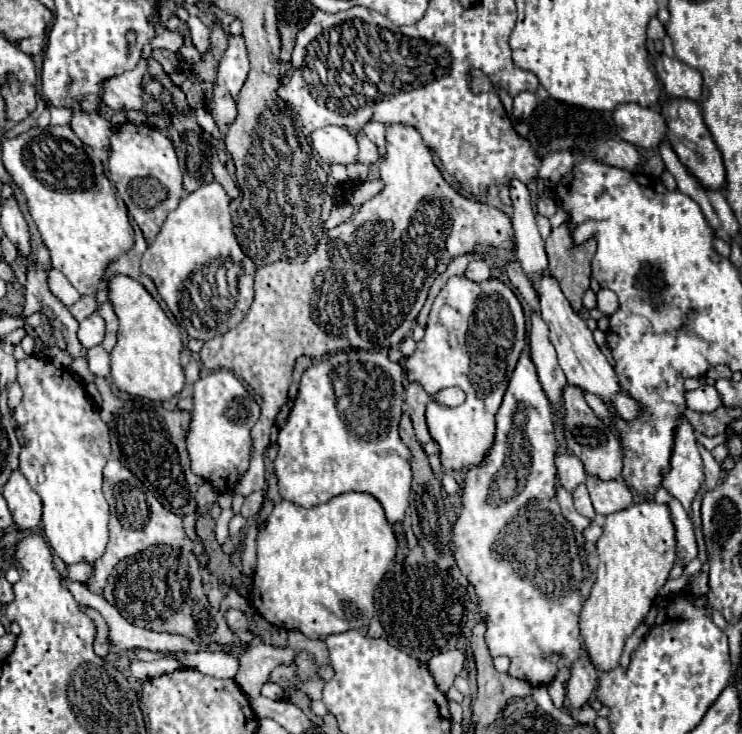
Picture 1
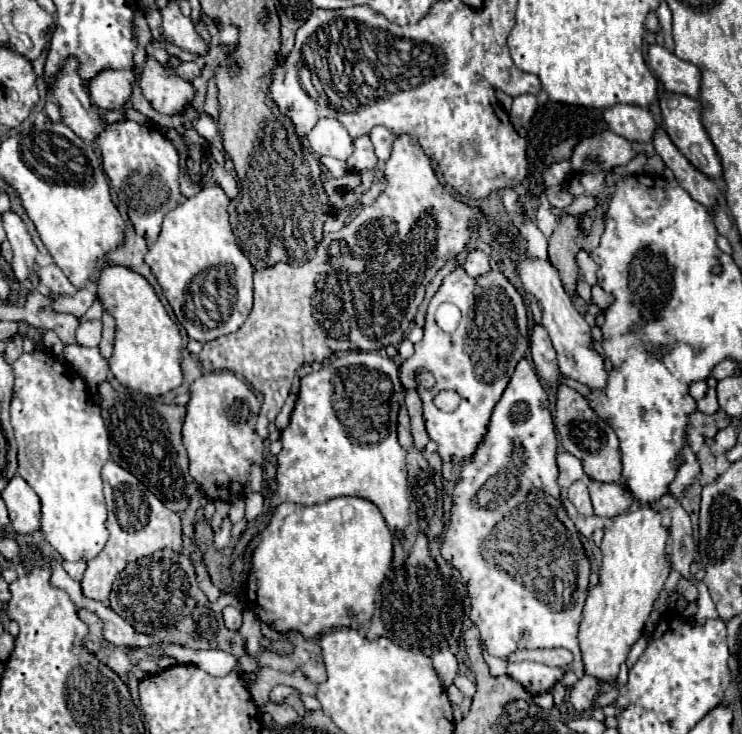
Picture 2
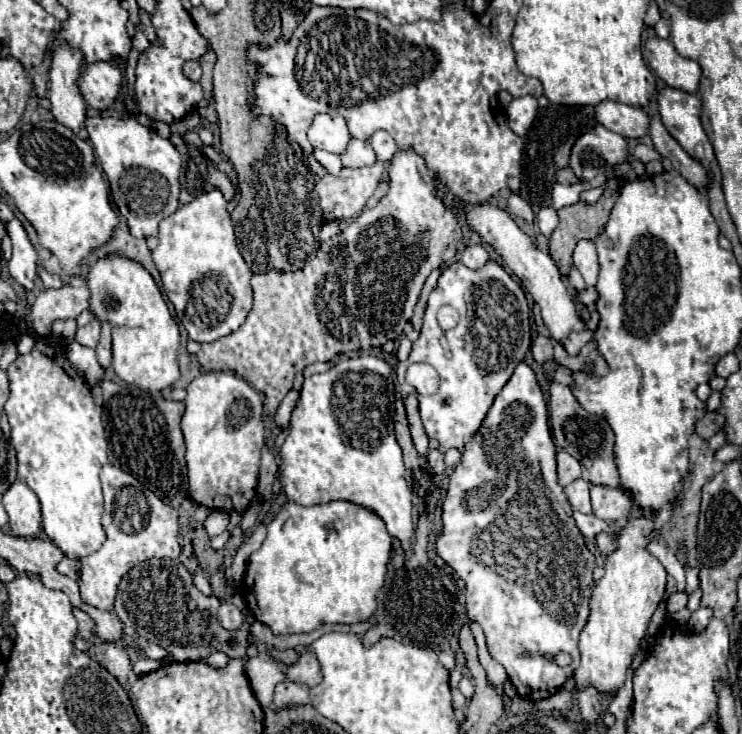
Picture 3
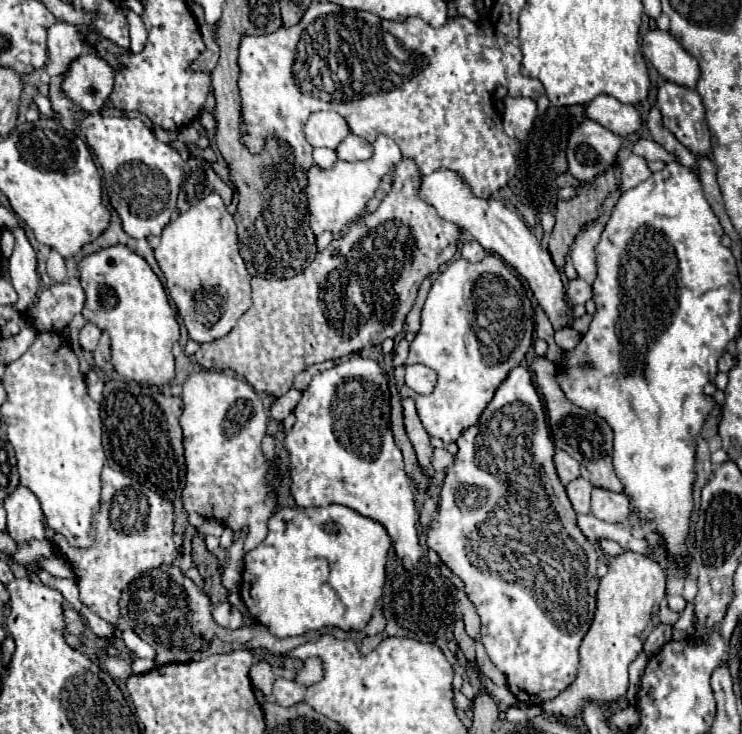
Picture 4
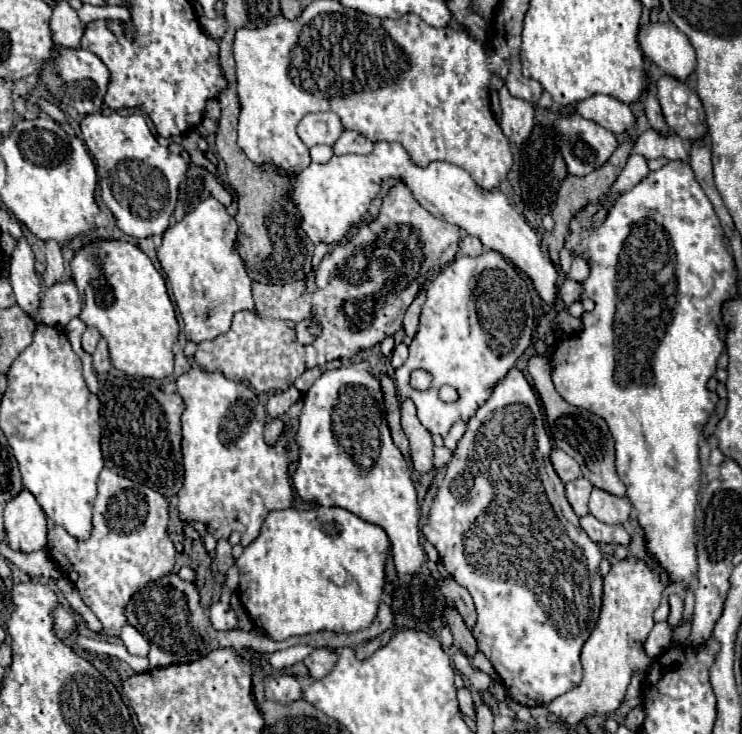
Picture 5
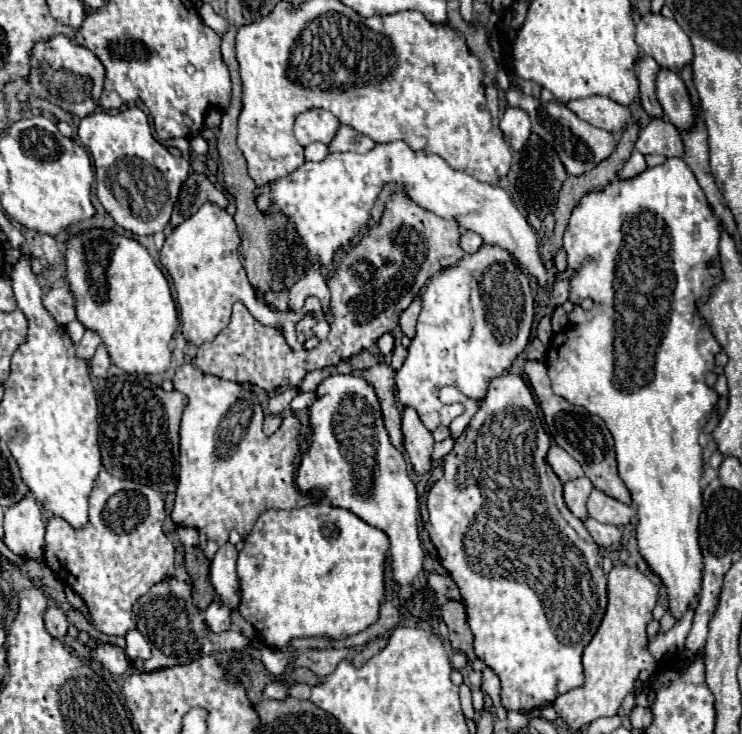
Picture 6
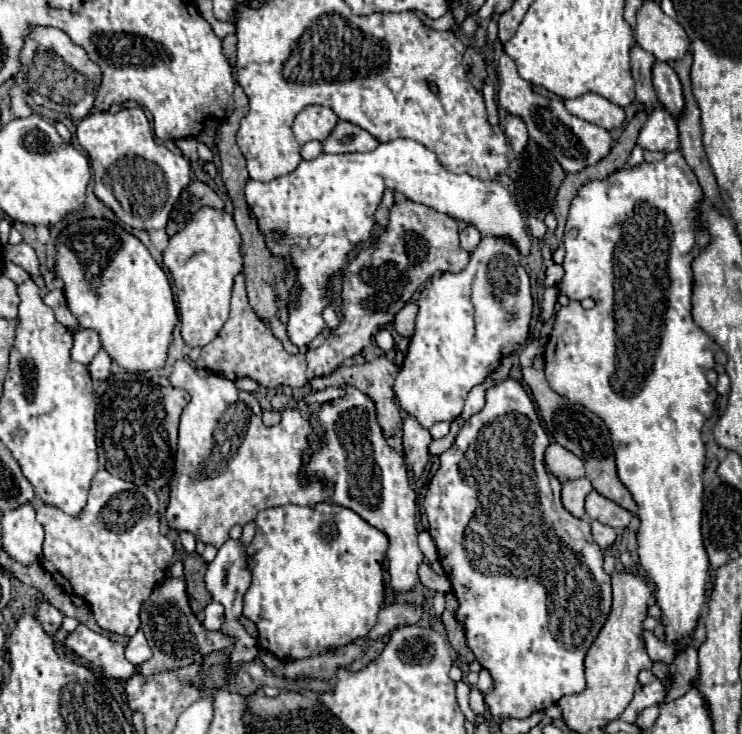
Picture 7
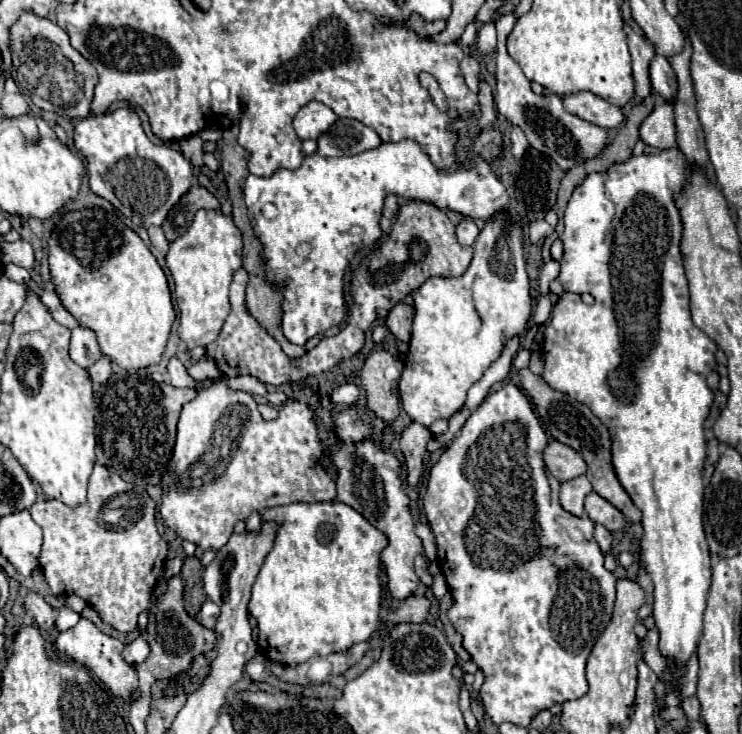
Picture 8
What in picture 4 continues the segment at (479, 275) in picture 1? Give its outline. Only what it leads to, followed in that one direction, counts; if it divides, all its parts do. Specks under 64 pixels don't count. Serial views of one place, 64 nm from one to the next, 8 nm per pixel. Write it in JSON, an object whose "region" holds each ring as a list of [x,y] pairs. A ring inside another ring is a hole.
{"region":[[[470,240],[470,242],[462,244],[460,254],[462,254],[462,258],[466,258],[470,262],[480,262],[486,256],[486,250],[476,240]]]}

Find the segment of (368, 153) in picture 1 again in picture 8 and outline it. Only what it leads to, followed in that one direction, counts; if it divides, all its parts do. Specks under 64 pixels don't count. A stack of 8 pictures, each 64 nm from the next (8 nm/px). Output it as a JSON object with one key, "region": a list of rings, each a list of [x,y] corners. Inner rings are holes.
{"region":[[[338,118],[328,132],[318,138],[320,156],[354,156],[382,144],[380,136],[352,118]]]}

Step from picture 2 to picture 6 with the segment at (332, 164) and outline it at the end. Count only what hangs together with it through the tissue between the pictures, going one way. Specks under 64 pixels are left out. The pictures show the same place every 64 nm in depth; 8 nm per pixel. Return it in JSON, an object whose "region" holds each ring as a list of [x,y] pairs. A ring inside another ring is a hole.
{"region":[[[314,142],[314,144],[308,144],[308,146],[304,148],[306,160],[312,160],[312,162],[320,162],[326,154],[328,154],[328,146],[322,144],[322,142]]]}

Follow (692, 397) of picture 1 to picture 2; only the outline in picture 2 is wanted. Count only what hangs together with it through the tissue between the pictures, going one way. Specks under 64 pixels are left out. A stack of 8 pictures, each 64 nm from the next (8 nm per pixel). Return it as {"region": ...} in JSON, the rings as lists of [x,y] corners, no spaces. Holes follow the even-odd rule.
{"region":[[[710,388],[706,392],[706,396],[702,400],[698,400],[698,410],[704,412],[704,414],[714,414],[718,408],[720,406],[718,406],[718,398],[716,398],[716,390]]]}

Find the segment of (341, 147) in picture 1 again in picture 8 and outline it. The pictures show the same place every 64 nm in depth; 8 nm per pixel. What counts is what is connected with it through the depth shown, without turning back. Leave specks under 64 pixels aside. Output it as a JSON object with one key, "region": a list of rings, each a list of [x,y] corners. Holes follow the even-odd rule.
{"region":[[[308,102],[294,116],[294,130],[300,140],[318,140],[320,132],[326,132],[336,122],[336,114],[322,102]]]}

